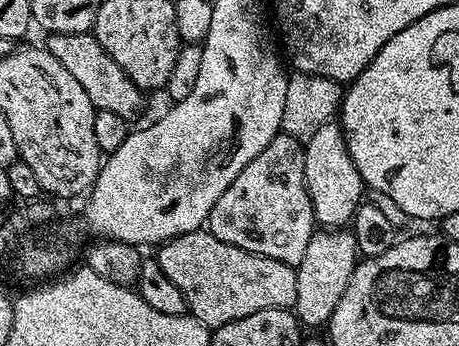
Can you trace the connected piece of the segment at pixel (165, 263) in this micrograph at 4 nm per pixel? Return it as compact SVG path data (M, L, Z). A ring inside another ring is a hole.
M207 228L162 243L157 257L161 272L181 288L190 317L208 328L253 316L253 312L291 310L297 300L294 266L225 244L225 240L217 240Z

